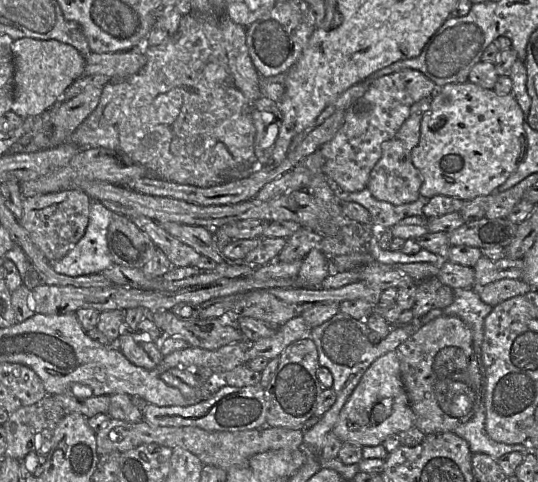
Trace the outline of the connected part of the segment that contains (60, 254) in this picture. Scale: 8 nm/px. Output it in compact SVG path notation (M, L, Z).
M72 188L23 198L23 214L18 222L49 262L58 261L66 256L85 234L90 203L91 199L87 194Z

